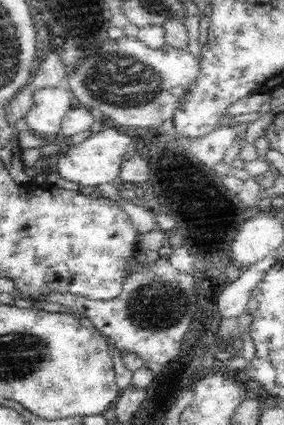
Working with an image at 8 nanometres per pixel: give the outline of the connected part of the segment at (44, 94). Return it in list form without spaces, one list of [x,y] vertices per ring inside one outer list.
[[[64,86],[34,88],[33,105],[25,117],[31,132],[43,139],[60,134],[62,121],[72,108],[71,99]]]

